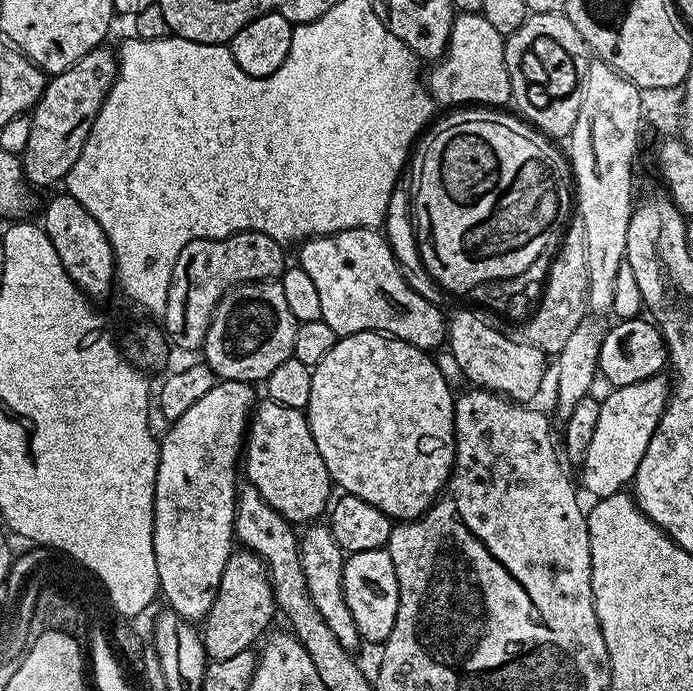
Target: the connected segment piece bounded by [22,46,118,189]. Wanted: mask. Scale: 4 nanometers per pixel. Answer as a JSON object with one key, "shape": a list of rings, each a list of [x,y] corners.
{"shape":[[[108,46],[90,50],[74,66],[55,73],[45,83],[44,93],[30,113],[30,139],[22,153],[24,179],[37,189],[56,184],[67,177],[69,170],[78,162],[96,115],[102,110],[110,94],[118,71],[118,56]]]}

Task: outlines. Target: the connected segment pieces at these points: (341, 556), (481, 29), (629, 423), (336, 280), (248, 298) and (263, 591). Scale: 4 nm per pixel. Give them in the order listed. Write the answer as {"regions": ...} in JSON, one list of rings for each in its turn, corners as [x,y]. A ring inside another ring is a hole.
{"regions":[[[[313,522],[307,525],[299,533],[298,543],[302,574],[306,578],[306,590],[310,596],[310,602],[314,604],[318,614],[322,616],[322,622],[326,622],[326,626],[330,628],[340,645],[347,652],[355,653],[356,647],[361,647],[362,641],[358,626],[354,626],[354,614],[350,614],[350,606],[346,606],[346,594],[342,590],[346,553],[340,549],[338,542],[334,542],[334,534],[324,522]]],[[[466,12],[457,15],[456,21],[452,23],[452,33],[448,39],[448,51],[446,55],[435,65],[436,68],[432,73],[427,73],[426,76],[426,87],[432,94],[432,99],[437,105],[440,104],[504,104],[509,103],[512,100],[512,87],[510,86],[510,78],[508,77],[508,71],[506,70],[506,62],[504,61],[504,41],[505,37],[498,34],[498,30],[494,30],[494,26],[490,26],[490,22],[486,22],[486,18],[482,14],[475,12]]],[[[659,374],[634,385],[613,387],[609,396],[600,400],[598,430],[594,430],[590,450],[584,452],[584,459],[579,465],[579,483],[582,488],[584,483],[585,490],[592,498],[621,491],[636,479],[638,462],[642,462],[642,454],[646,454],[646,446],[670,399],[670,388],[664,385],[663,378]]],[[[351,228],[335,232],[333,236],[313,236],[299,245],[299,267],[310,274],[314,287],[318,289],[318,299],[322,302],[320,319],[334,330],[337,337],[349,336],[355,332],[382,332],[385,336],[405,340],[415,348],[436,350],[446,340],[446,316],[443,316],[426,297],[415,292],[408,285],[405,273],[396,262],[396,253],[391,243],[380,237],[379,231],[371,228]]],[[[279,279],[251,280],[249,284],[240,284],[216,303],[204,339],[203,363],[220,380],[237,380],[251,385],[255,385],[256,380],[267,381],[277,366],[293,359],[297,323],[294,314],[290,314]]],[[[247,550],[233,551],[232,557],[226,562],[226,570],[222,570],[222,582],[218,586],[214,602],[202,621],[207,659],[225,660],[234,658],[234,654],[249,651],[253,647],[252,643],[256,639],[259,641],[269,631],[268,623],[272,620],[272,612],[274,616],[276,611],[276,599],[263,560]]]]}

